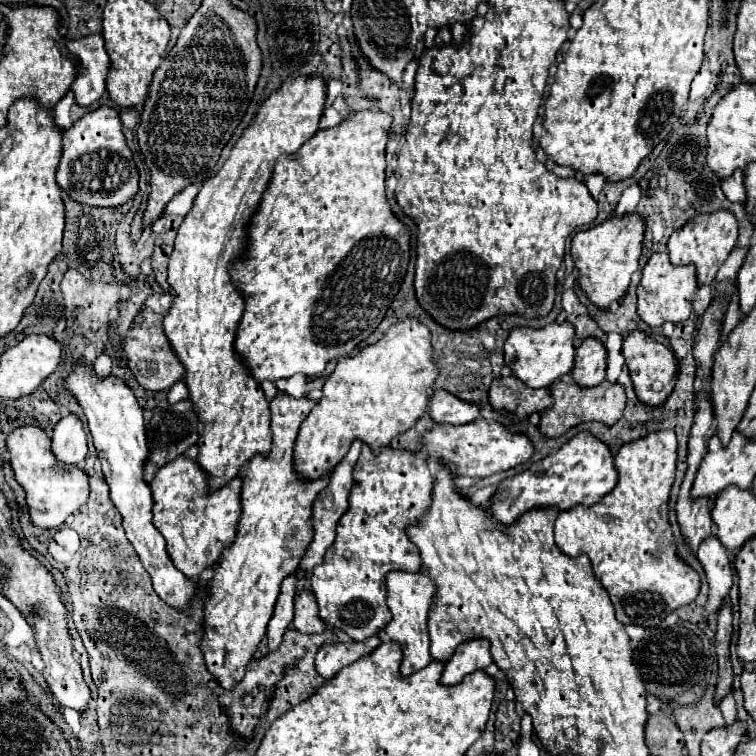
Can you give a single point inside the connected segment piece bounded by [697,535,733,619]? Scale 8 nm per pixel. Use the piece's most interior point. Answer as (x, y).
(715, 558)

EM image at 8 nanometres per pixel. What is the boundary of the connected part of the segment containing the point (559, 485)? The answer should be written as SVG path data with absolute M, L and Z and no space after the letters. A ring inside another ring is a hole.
M581 431L573 435L557 453L537 461L531 469L525 469L515 477L503 479L497 493L489 501L489 507L495 519L509 525L531 507L559 507L561 511L565 511L577 503L593 505L613 489L617 479L619 471L613 463L611 449L593 433Z

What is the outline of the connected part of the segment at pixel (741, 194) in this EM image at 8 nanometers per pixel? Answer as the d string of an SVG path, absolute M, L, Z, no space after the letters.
M737 169L731 177L727 177L723 183L723 193L729 201L739 201L739 203L745 203L745 173L741 169Z

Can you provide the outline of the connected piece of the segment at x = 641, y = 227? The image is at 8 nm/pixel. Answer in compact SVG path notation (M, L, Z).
M639 213L611 215L601 225L579 231L573 237L571 255L575 267L579 269L577 275L579 287L589 295L589 299L597 307L609 309L627 291L631 275L637 271L637 263L643 249L643 237L645 237L645 221Z

